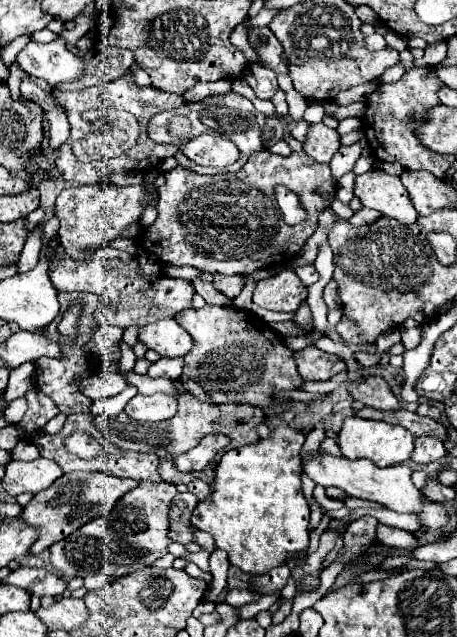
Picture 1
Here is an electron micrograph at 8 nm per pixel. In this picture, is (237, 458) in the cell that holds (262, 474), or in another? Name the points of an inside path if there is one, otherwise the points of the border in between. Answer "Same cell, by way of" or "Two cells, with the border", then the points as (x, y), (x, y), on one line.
Same cell, by way of (249, 464)

